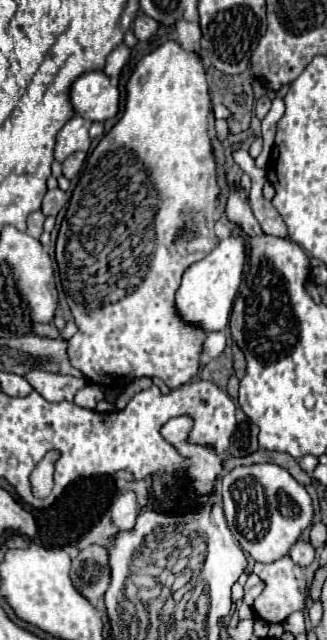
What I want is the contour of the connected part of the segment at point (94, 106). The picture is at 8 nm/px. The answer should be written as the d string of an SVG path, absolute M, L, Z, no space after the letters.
M86 72L72 84L72 106L90 122L104 122L118 114L120 92L104 72Z

